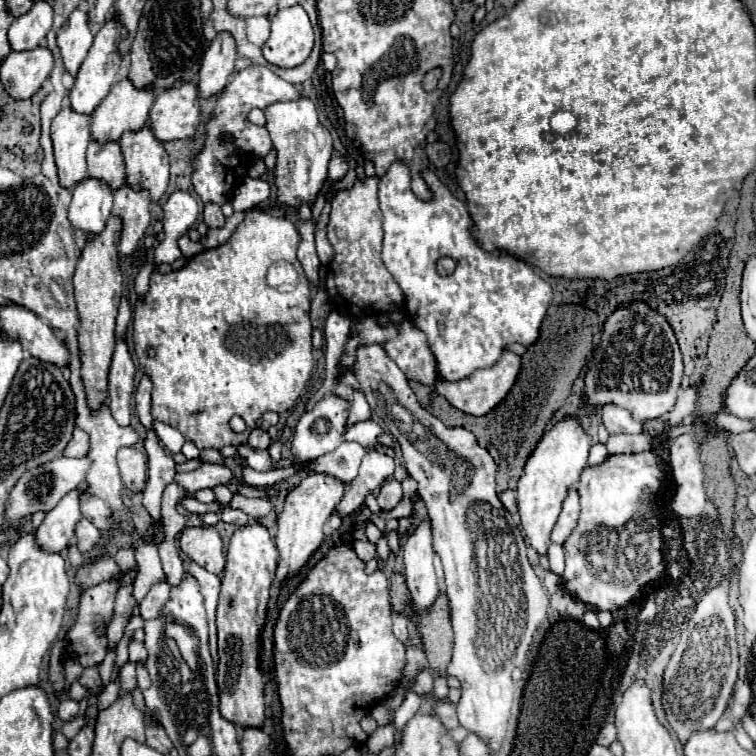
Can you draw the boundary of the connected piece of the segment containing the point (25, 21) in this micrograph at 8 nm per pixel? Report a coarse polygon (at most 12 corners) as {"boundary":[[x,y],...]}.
{"boundary":[[37,1],[13,19],[13,51],[35,49],[53,25],[53,9]]}

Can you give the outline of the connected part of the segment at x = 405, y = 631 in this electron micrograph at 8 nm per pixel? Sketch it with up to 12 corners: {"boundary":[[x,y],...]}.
{"boundary":[[393,615],[393,633],[409,645],[409,619]]}

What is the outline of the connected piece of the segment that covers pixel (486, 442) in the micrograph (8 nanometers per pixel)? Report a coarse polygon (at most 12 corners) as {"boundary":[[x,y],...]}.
{"boundary":[[551,305],[509,397],[483,417],[411,381],[443,425],[469,429],[497,463],[497,493],[565,405],[599,315]]}

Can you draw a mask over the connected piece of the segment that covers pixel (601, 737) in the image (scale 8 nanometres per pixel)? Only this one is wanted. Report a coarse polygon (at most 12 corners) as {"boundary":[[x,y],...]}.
{"boundary":[[613,723],[601,727],[597,741],[609,747],[617,739]]}

